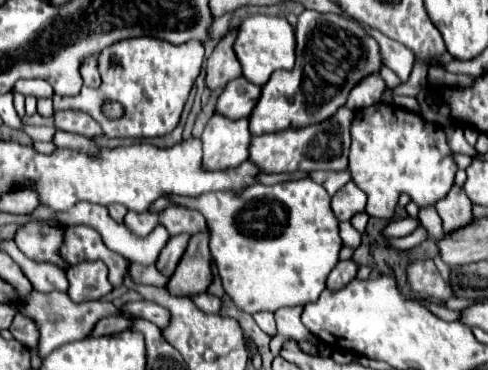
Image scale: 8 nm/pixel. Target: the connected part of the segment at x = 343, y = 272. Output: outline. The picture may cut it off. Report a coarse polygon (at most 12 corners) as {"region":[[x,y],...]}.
{"region":[[355,260],[339,262],[327,288],[339,290],[357,276]]}

